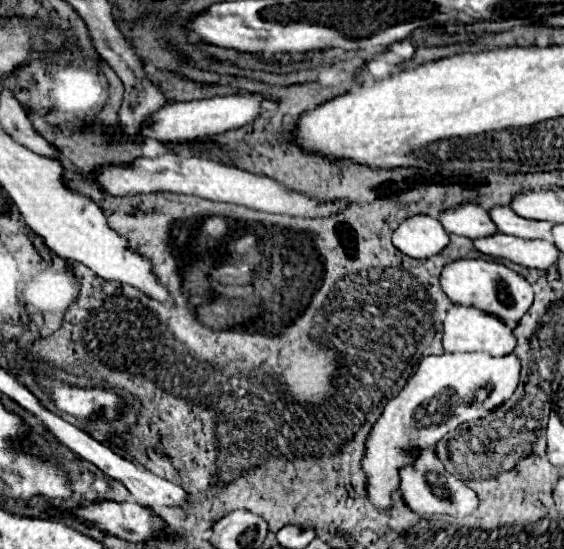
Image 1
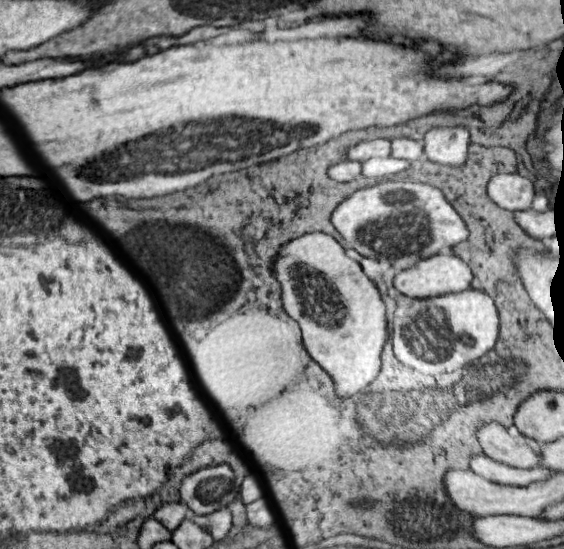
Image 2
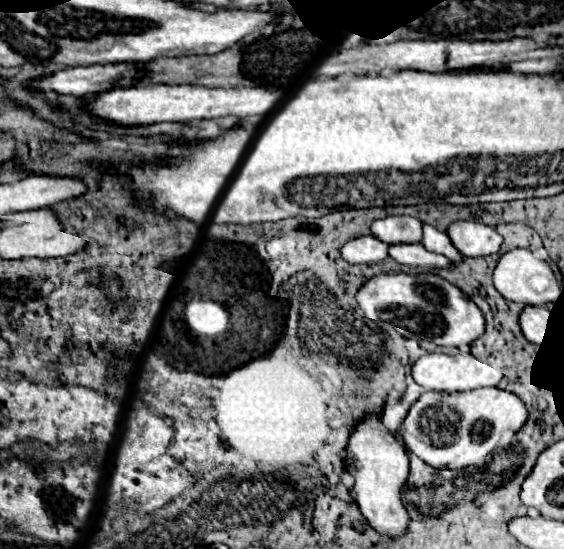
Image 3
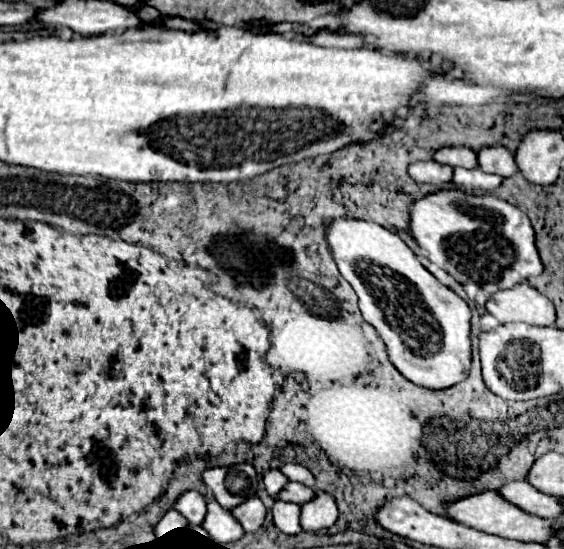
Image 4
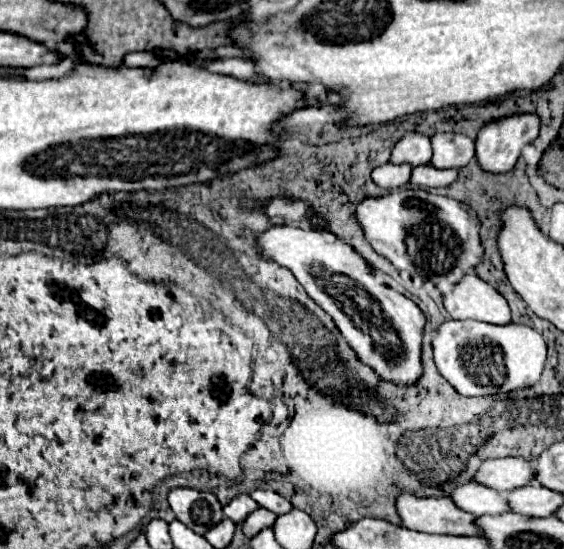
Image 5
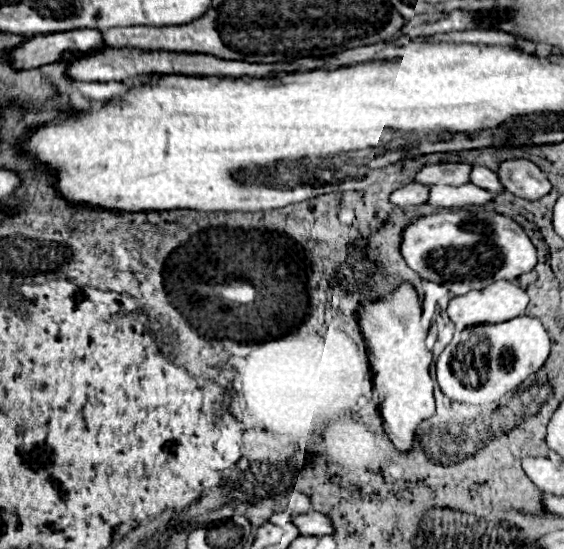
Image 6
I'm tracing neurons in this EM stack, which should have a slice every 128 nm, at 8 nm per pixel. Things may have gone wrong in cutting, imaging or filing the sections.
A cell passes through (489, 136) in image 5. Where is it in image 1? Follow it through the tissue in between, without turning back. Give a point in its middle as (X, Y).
(560, 207)

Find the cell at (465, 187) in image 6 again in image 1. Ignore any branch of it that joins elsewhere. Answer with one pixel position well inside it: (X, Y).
(533, 254)

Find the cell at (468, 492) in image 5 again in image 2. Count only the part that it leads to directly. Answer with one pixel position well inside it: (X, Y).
(486, 467)

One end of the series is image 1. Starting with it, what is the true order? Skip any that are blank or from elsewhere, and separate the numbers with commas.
1, 3, 6, 2, 4, 5

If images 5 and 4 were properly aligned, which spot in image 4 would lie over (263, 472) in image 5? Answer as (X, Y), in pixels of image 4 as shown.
(287, 440)

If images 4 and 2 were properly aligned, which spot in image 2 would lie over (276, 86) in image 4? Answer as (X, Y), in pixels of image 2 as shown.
(170, 100)

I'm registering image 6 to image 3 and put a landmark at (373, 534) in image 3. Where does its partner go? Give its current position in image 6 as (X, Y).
(407, 481)

